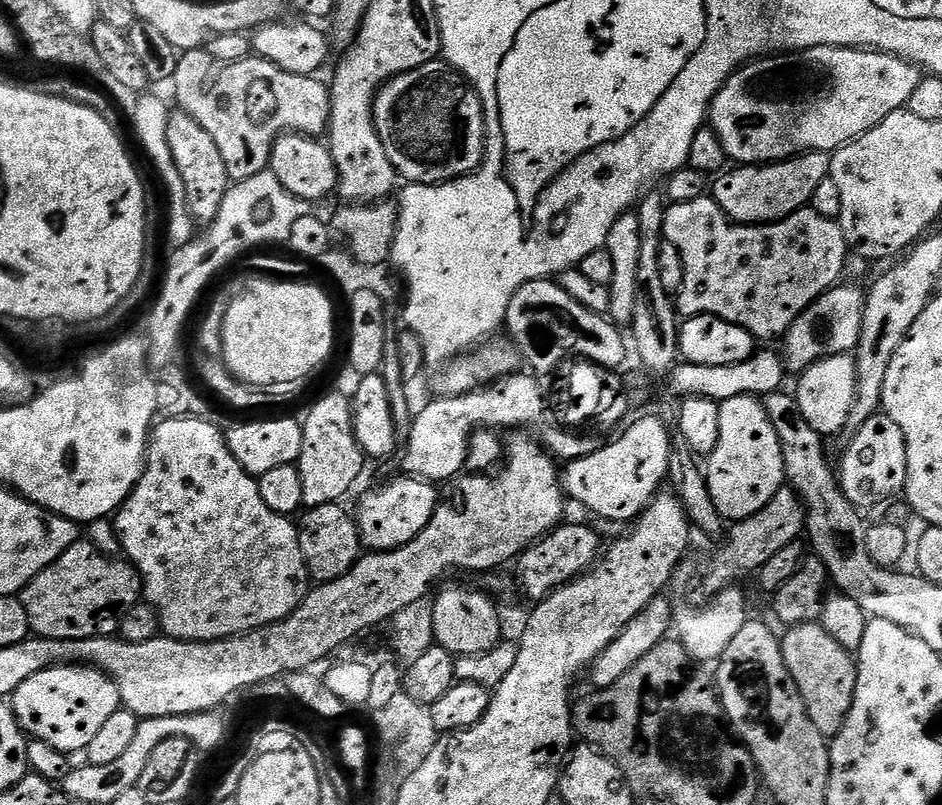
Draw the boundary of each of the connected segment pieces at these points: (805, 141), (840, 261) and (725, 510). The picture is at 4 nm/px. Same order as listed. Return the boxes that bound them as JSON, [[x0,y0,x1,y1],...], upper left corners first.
[[710,46,922,166],[663,194,850,342],[706,396,786,522]]

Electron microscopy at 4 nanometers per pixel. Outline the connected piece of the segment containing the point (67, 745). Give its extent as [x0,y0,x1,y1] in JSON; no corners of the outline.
[10,666,122,754]

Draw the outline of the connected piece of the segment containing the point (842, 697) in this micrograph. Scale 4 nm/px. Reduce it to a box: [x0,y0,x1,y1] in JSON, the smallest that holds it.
[782,623,856,738]

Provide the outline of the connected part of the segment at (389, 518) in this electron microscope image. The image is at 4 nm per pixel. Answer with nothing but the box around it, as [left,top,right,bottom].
[355,474,438,552]

